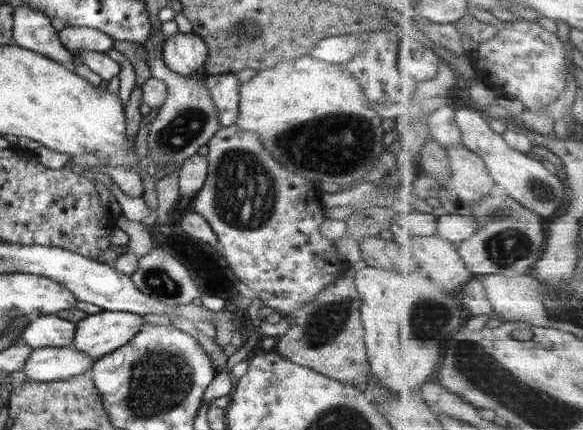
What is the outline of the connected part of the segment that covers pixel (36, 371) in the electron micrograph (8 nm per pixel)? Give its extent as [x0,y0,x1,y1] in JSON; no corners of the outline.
[24,346,94,382]

